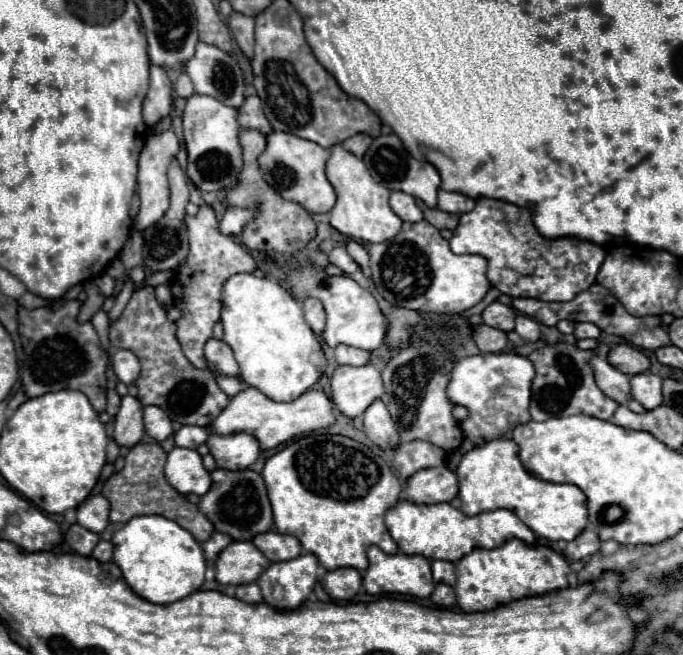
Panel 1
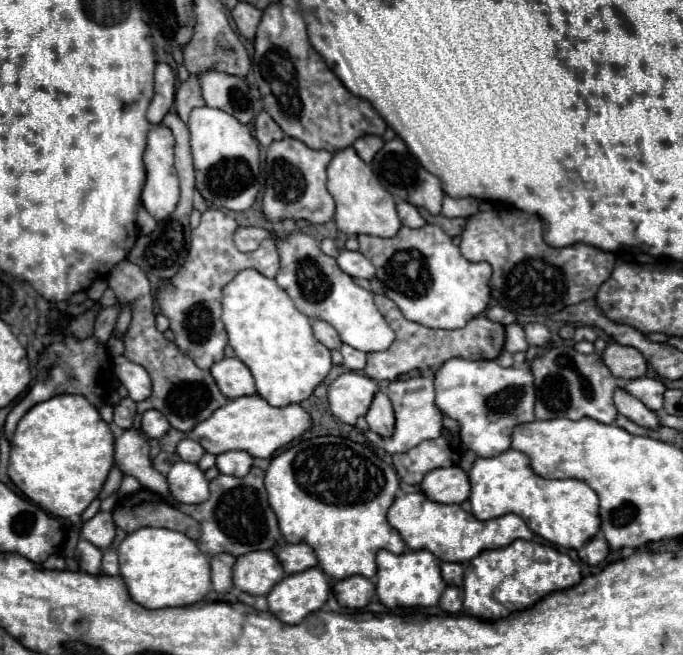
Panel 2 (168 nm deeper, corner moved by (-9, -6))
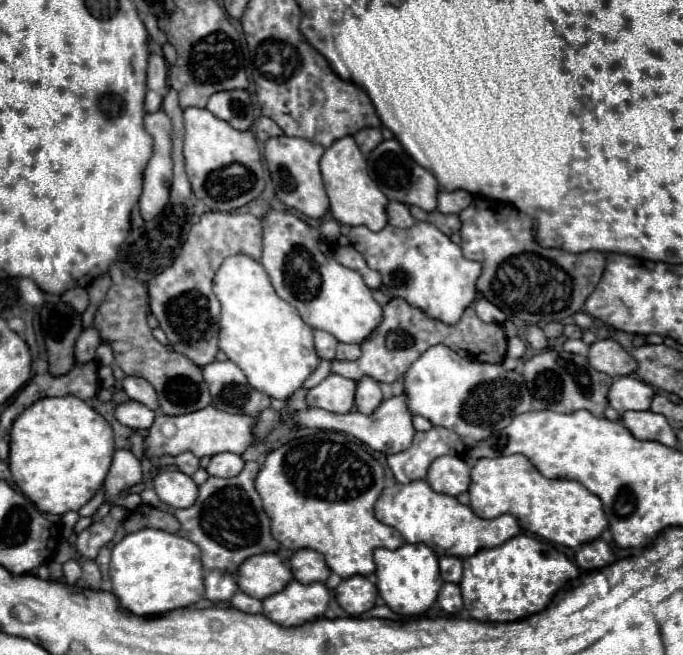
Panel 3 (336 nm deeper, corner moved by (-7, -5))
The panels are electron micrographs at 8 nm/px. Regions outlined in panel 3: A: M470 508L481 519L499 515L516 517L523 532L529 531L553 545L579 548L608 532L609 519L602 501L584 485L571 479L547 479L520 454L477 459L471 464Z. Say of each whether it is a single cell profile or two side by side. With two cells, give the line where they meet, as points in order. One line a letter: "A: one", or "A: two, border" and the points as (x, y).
A: one

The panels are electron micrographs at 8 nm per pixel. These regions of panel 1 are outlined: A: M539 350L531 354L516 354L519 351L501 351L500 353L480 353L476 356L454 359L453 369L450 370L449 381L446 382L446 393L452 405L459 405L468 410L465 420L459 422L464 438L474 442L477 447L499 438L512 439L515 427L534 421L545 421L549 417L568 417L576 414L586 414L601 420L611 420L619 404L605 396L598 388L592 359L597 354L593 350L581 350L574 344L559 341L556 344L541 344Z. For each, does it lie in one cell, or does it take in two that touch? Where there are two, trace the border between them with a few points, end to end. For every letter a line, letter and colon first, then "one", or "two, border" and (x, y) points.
A: two, border (527, 354), (527, 359), (533, 367), (528, 405), (531, 418)

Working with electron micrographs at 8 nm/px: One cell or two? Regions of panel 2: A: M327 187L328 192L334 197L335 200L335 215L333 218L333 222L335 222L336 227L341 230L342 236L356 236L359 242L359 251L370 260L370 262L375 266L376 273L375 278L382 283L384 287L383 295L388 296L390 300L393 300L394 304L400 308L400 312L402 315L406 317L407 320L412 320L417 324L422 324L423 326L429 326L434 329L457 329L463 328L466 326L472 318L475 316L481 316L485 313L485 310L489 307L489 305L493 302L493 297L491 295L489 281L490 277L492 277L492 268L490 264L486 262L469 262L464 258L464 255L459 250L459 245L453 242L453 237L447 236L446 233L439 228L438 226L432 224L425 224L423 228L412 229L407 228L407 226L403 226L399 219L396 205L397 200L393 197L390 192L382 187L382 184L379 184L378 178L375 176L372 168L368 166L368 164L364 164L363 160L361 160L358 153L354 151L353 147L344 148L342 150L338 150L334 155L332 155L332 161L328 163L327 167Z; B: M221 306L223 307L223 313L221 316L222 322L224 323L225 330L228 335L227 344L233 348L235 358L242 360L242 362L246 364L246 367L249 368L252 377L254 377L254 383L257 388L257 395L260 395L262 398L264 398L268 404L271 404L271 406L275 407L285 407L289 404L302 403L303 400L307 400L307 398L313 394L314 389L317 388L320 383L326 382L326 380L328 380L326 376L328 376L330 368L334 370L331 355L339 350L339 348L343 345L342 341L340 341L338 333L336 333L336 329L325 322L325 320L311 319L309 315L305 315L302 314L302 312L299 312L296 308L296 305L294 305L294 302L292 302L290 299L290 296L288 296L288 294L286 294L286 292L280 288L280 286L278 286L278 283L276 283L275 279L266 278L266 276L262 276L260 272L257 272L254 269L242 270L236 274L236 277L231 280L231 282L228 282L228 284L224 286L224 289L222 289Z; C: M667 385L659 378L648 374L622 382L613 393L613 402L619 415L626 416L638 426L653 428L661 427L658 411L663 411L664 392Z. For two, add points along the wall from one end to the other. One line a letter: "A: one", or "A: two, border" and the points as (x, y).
A: two, border (403, 226), (394, 235), (389, 237), (367, 234), (361, 234), (357, 237)
B: two, border (311, 319), (313, 335), (333, 352)
C: two, border (621, 385), (639, 399), (656, 413)

